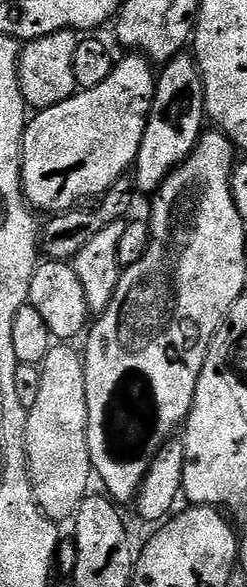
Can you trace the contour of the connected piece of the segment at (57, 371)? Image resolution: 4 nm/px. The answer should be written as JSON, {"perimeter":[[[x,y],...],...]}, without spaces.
{"perimeter":[[[55,344],[41,363],[41,389],[37,395],[37,404],[27,412],[27,427],[25,428],[25,444],[27,445],[27,472],[31,475],[31,487],[35,502],[39,505],[46,518],[56,524],[74,519],[83,499],[88,497],[93,482],[91,457],[89,456],[89,440],[87,425],[89,424],[89,408],[85,400],[85,368],[82,353],[74,350],[71,344]]]}

